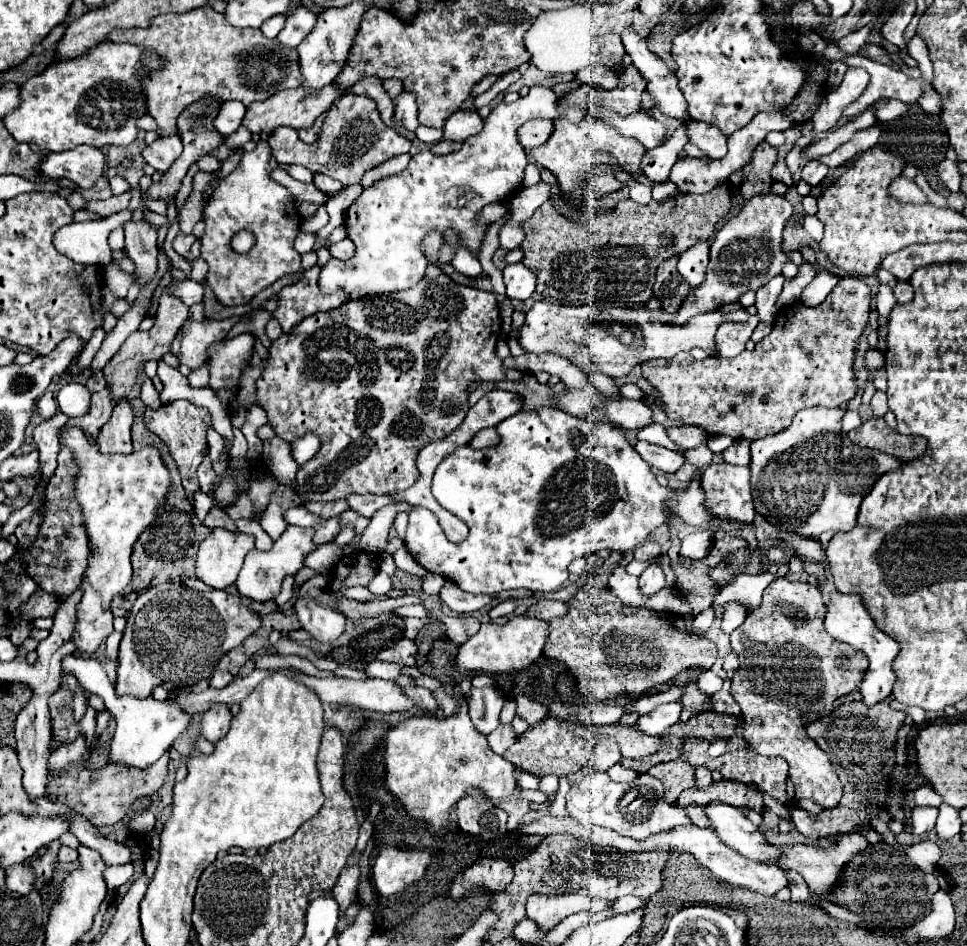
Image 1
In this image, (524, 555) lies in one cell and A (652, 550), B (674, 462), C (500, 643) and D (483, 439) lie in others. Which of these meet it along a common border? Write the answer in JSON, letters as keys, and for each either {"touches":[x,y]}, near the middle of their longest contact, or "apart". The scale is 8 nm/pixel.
{"A":{"touches":[639,545]},"B":{"touches":[644,459]},"C":"apart","D":{"touches":[488,447]}}

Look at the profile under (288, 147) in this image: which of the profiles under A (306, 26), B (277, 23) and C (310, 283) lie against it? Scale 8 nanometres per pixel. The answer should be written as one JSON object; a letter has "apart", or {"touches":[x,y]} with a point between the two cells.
{"A":"apart","B":"apart","C":"apart"}

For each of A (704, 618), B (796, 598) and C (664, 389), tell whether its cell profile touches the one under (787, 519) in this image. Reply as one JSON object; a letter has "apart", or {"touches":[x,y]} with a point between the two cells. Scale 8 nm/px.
{"A":"apart","B":"apart","C":{"touches":[792,420]}}

